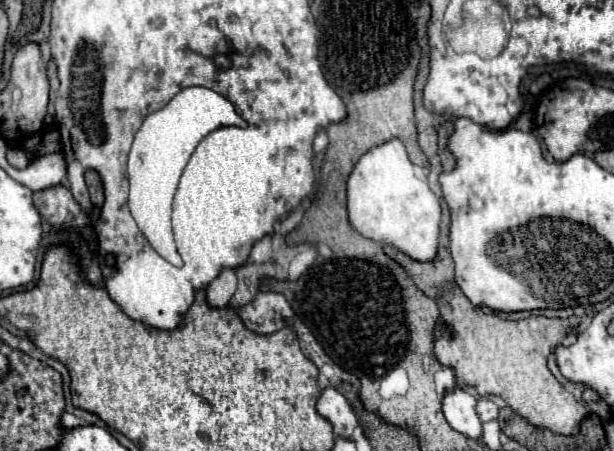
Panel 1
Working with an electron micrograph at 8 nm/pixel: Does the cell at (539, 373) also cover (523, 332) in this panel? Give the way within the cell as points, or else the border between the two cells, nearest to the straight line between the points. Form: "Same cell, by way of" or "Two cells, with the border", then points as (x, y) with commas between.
Same cell, by way of (520, 354)

